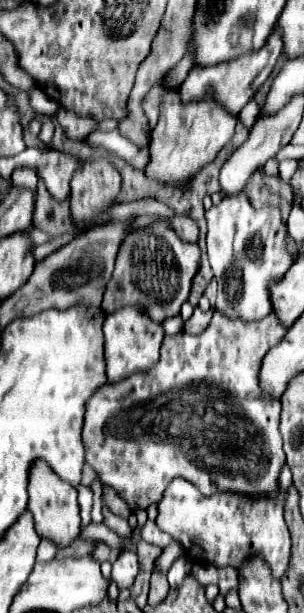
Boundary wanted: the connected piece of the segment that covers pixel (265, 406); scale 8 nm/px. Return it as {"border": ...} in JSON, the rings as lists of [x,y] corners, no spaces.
{"border":[[[214,312],[212,322],[200,336],[186,332],[164,336],[160,360],[152,372],[140,372],[140,376],[130,376],[128,380],[98,388],[86,406],[82,440],[86,462],[100,476],[100,482],[114,488],[132,512],[134,508],[146,510],[150,504],[160,502],[160,496],[164,496],[164,490],[174,476],[192,480],[204,496],[212,496],[216,492],[244,492],[246,496],[268,498],[276,496],[280,470],[286,462],[278,430],[280,400],[268,396],[266,402],[266,398],[262,398],[258,376],[262,358],[286,336],[286,332],[288,328],[276,320],[276,314],[244,324]]]}

